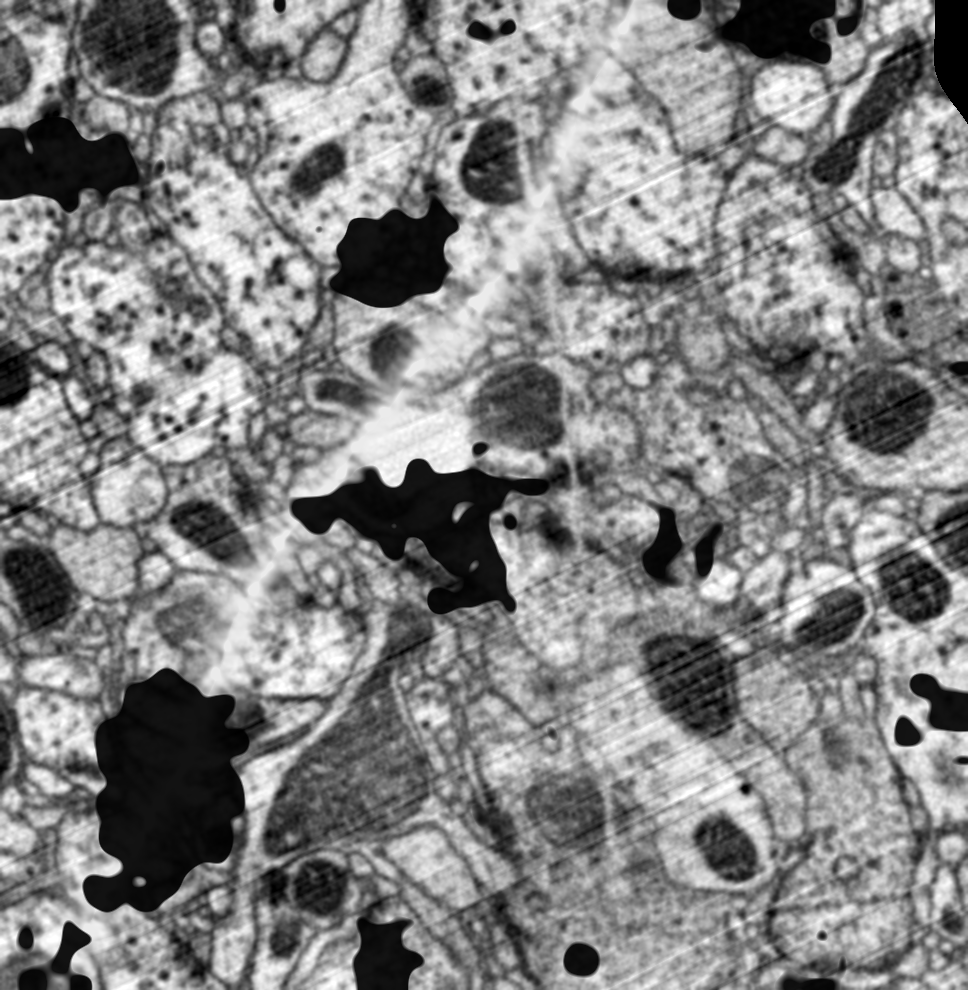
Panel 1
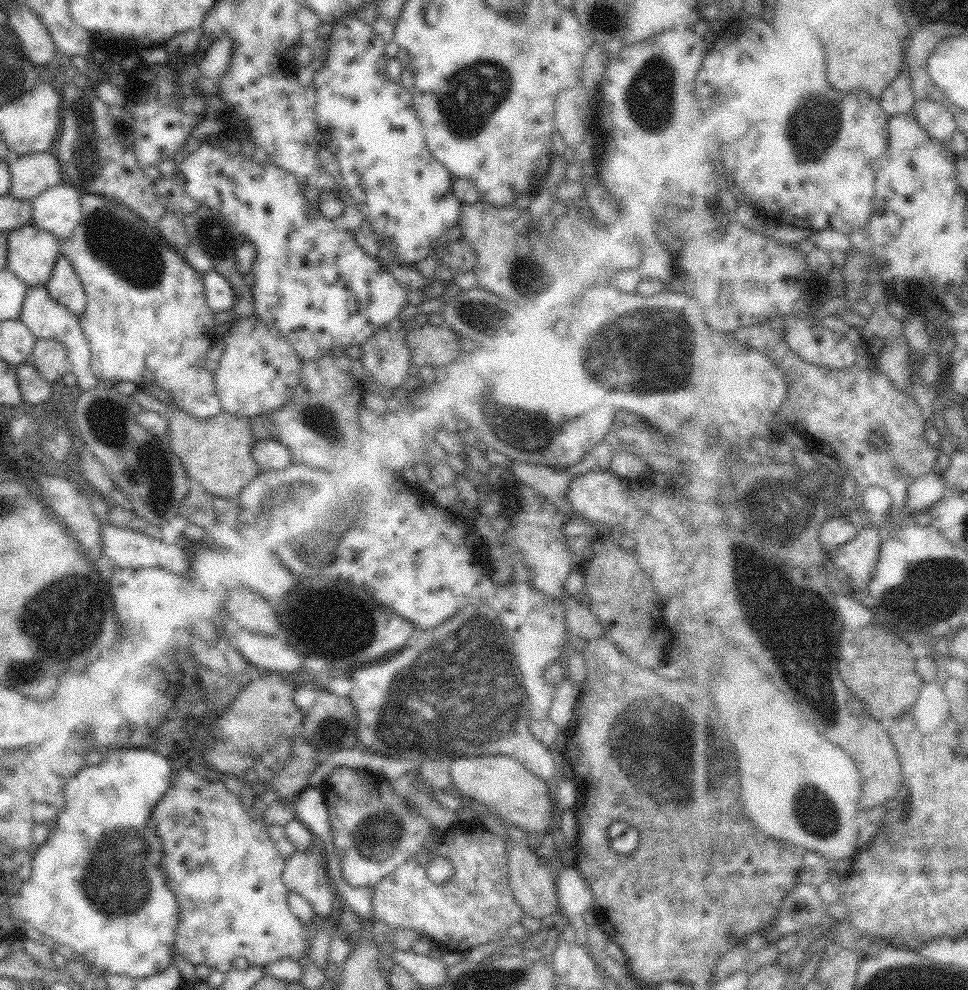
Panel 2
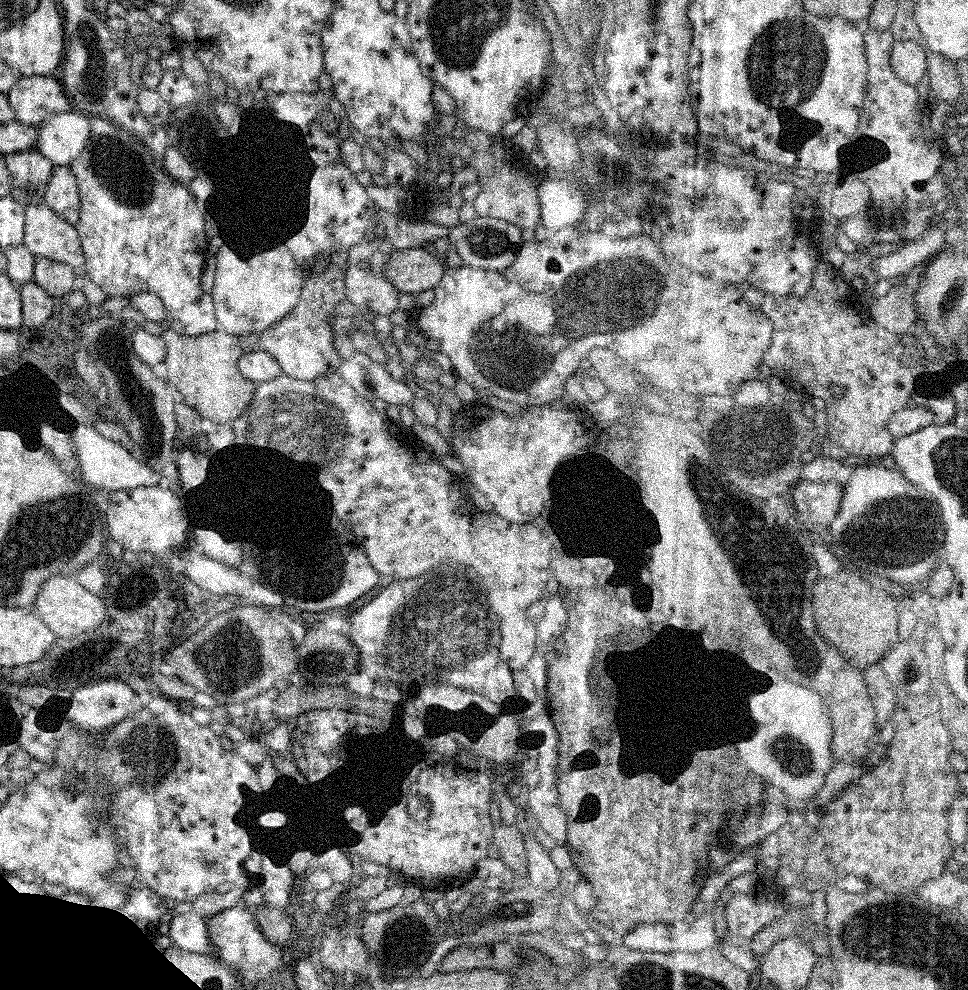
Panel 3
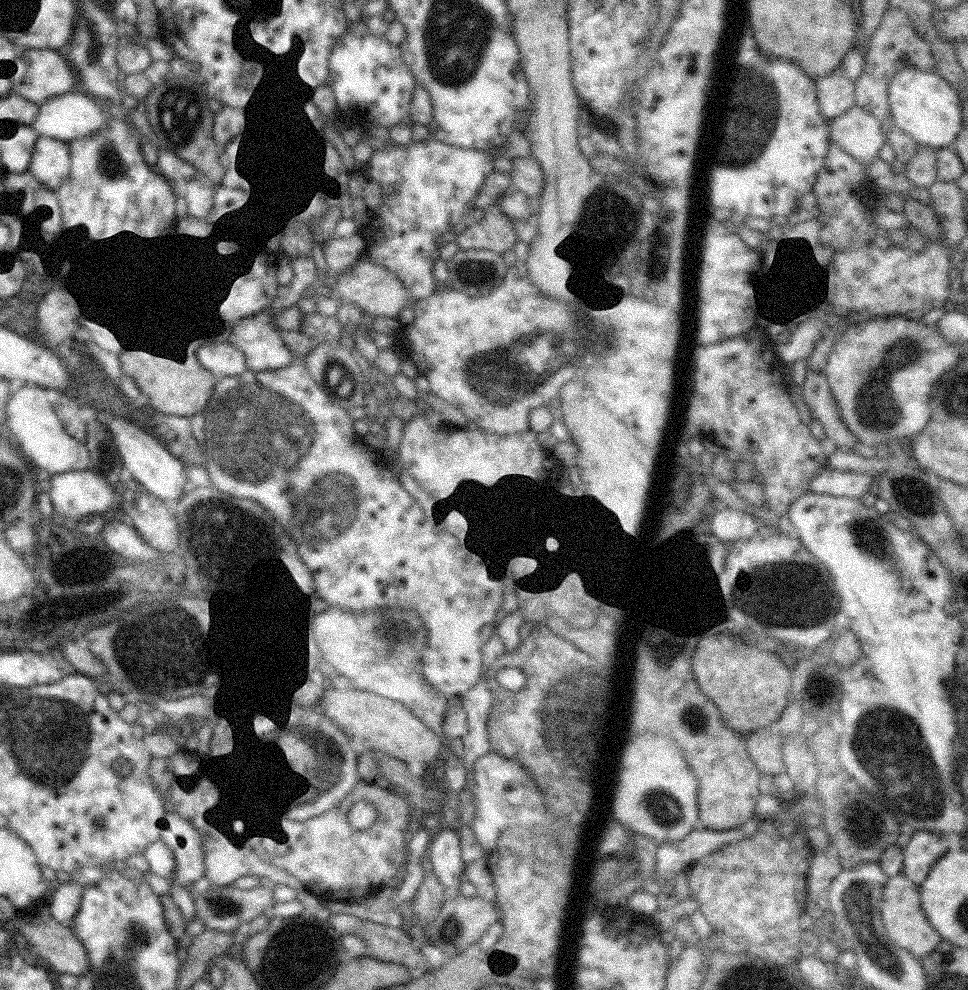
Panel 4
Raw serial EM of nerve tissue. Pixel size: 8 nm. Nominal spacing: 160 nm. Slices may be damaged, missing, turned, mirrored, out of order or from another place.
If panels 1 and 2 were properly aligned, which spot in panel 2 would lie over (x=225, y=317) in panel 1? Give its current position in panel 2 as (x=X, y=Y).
(x=369, y=223)

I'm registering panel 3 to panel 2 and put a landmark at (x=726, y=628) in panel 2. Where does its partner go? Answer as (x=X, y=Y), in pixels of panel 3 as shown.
(x=704, y=567)

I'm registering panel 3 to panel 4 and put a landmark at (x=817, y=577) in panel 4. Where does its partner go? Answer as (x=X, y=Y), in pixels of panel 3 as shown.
(x=910, y=509)

